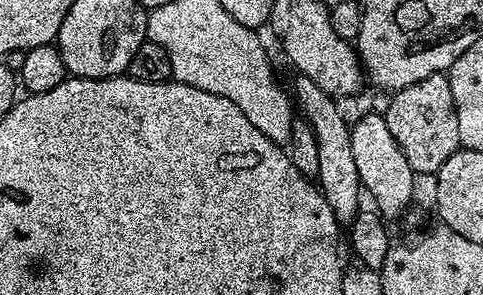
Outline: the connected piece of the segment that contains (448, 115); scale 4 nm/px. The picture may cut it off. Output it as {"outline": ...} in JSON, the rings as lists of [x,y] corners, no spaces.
{"outline":[[[440,72],[425,76],[405,88],[394,91],[390,95],[391,103],[385,109],[385,117],[389,124],[389,132],[393,132],[393,140],[397,140],[397,148],[405,152],[405,160],[409,160],[409,168],[416,175],[438,175],[441,164],[449,160],[455,151],[460,149],[457,132],[457,112],[453,104],[453,88],[451,79]]]}

